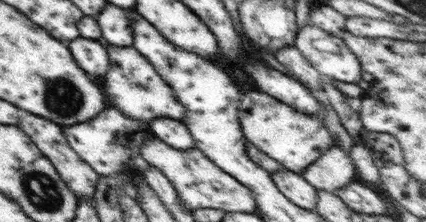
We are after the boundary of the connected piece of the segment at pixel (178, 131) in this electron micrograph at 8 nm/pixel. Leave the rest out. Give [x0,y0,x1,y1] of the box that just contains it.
[149,117,195,151]

